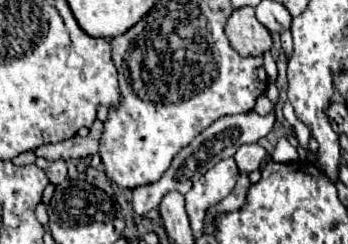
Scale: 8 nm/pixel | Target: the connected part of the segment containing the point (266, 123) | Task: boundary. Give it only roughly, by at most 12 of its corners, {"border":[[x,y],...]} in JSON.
{"border":[[255,110],[223,116],[171,162],[161,180],[133,190],[145,214],[177,190],[187,194],[239,146],[259,142],[275,124]]}

